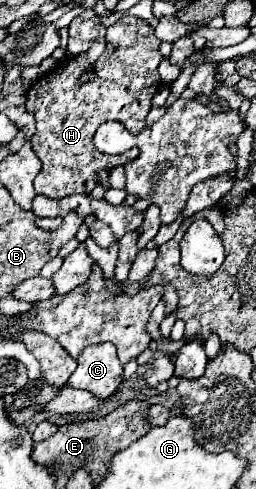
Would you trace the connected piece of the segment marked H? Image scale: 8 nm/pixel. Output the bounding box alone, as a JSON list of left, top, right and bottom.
[27,16,163,200]

